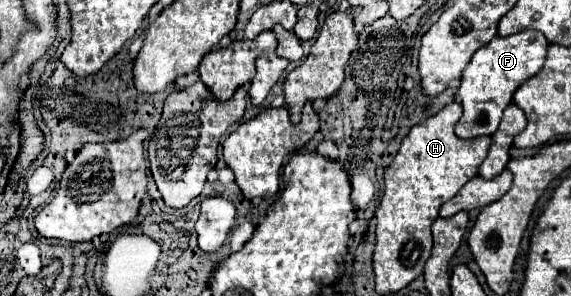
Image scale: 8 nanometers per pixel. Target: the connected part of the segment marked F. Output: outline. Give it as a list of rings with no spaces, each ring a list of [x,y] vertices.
[[[523,30],[519,34],[505,36],[505,38],[497,36],[487,46],[479,48],[461,76],[459,96],[463,104],[463,116],[457,122],[455,134],[463,140],[495,134],[503,110],[513,102],[515,90],[543,68],[547,46],[549,42],[541,32]]]

